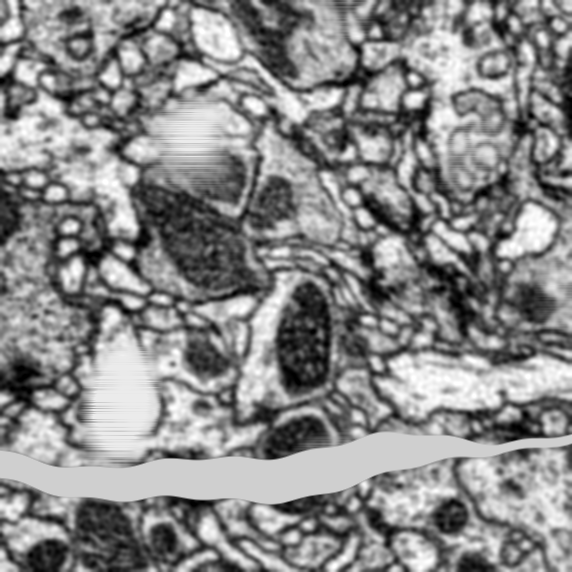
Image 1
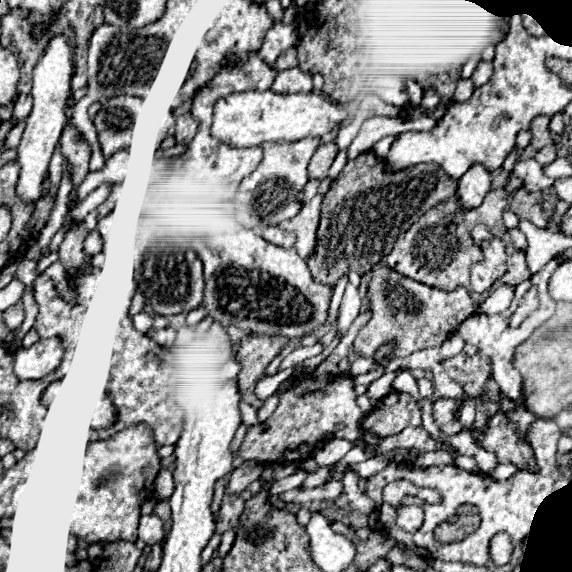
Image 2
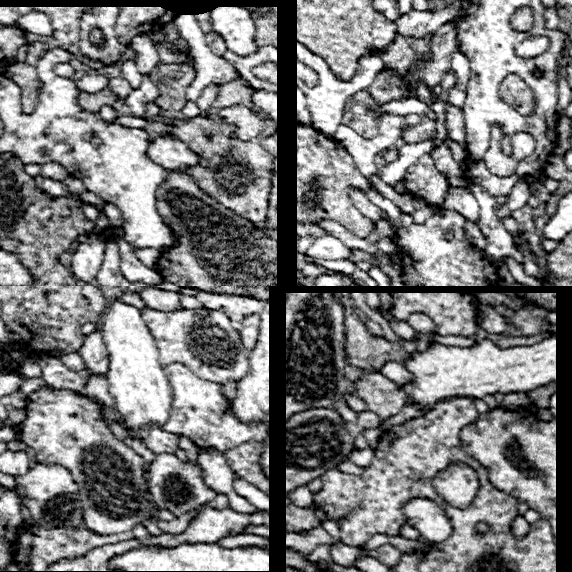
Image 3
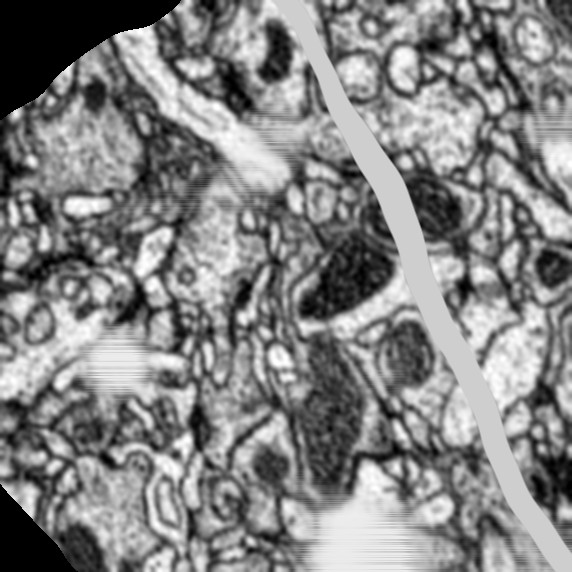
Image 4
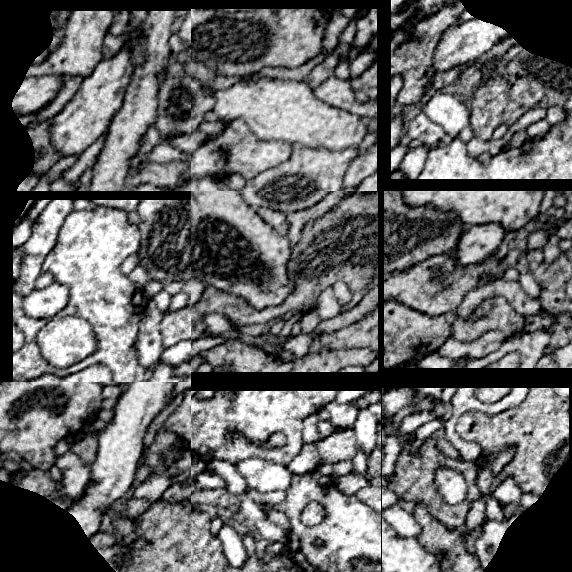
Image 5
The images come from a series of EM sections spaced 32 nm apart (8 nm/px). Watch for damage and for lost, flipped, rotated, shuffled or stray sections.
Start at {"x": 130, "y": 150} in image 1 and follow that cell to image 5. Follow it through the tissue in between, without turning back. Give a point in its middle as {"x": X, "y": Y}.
{"x": 475, "y": 243}

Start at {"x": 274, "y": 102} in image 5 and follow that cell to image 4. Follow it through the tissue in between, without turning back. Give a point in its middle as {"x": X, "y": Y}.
{"x": 512, "y": 367}

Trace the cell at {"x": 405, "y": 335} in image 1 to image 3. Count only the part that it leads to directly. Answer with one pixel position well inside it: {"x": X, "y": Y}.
{"x": 363, "y": 350}

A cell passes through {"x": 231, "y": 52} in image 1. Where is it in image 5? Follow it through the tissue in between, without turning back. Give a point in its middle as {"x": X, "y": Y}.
{"x": 571, "y": 360}

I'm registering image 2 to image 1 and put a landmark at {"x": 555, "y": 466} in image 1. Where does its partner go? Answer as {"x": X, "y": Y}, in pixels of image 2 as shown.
{"x": 117, "y": 522}

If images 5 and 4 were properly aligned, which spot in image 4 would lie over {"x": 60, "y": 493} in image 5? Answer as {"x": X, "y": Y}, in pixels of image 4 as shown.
{"x": 177, "y": 51}

